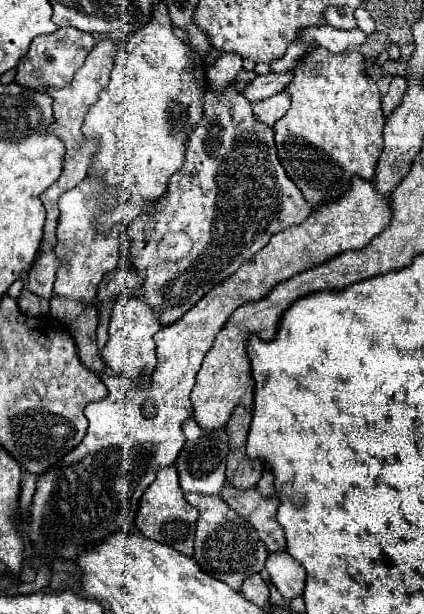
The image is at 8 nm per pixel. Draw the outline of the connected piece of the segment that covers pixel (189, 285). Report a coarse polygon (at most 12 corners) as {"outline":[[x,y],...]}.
{"outline":[[206,91],[124,235],[162,327],[312,211],[272,127]]}

